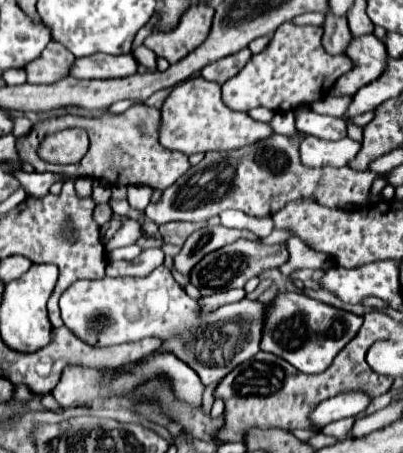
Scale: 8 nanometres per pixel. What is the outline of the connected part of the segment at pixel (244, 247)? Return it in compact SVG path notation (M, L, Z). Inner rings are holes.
M238 239L214 253L208 253L192 271L190 271L190 283L194 283L200 289L202 297L214 295L216 291L224 289L234 289L234 287L244 287L246 281L254 275L260 275L264 269L270 267L280 267L286 263L288 251L286 245L262 245L260 241L248 241L248 239Z

